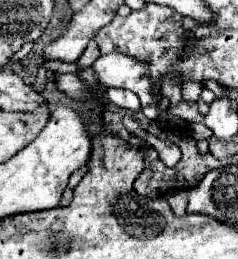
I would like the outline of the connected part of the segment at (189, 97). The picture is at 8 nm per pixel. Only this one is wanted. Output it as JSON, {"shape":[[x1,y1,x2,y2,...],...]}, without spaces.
{"shape":[[183,83,181,85,183,87,183,101,187,103,187,105,193,105,193,103,197,103,199,101,199,95,201,95,201,83,197,85,197,83]]}

